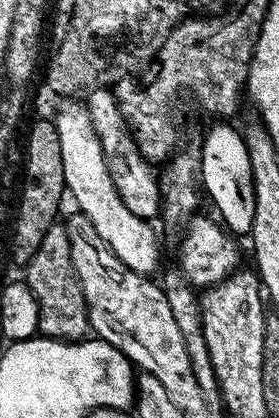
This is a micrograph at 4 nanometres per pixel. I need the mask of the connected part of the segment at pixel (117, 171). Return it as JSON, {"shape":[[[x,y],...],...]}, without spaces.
{"shape":[[[113,99],[98,101],[95,105],[89,106],[89,111],[90,122],[94,124],[94,130],[102,144],[102,154],[106,156],[110,166],[112,183],[116,183],[116,191],[124,199],[124,207],[128,207],[128,211],[132,211],[132,215],[137,217],[157,218],[162,195],[158,190],[155,166],[139,151],[134,141],[134,134],[130,132],[129,125],[122,118],[117,101]]]}

